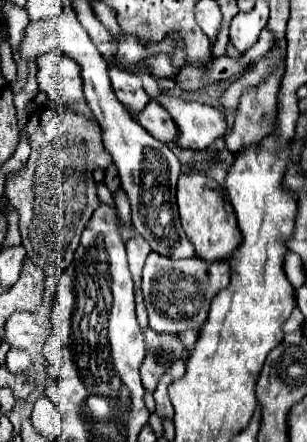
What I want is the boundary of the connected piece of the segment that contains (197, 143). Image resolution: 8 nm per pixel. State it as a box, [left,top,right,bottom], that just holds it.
[140,73,226,151]

